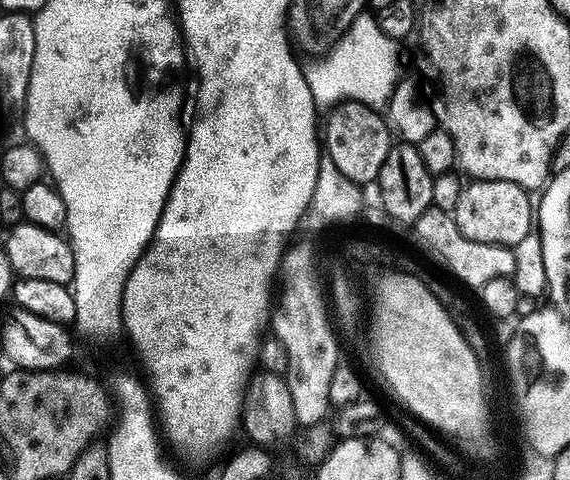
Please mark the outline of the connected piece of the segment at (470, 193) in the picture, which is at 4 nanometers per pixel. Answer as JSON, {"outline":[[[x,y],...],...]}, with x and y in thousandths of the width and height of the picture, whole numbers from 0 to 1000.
{"outline":[[[826,375],[814,385],[795,452],[802,475],[837,508],[872,508],[902,517],[935,485],[935,413],[919,392],[893,375]]]}

